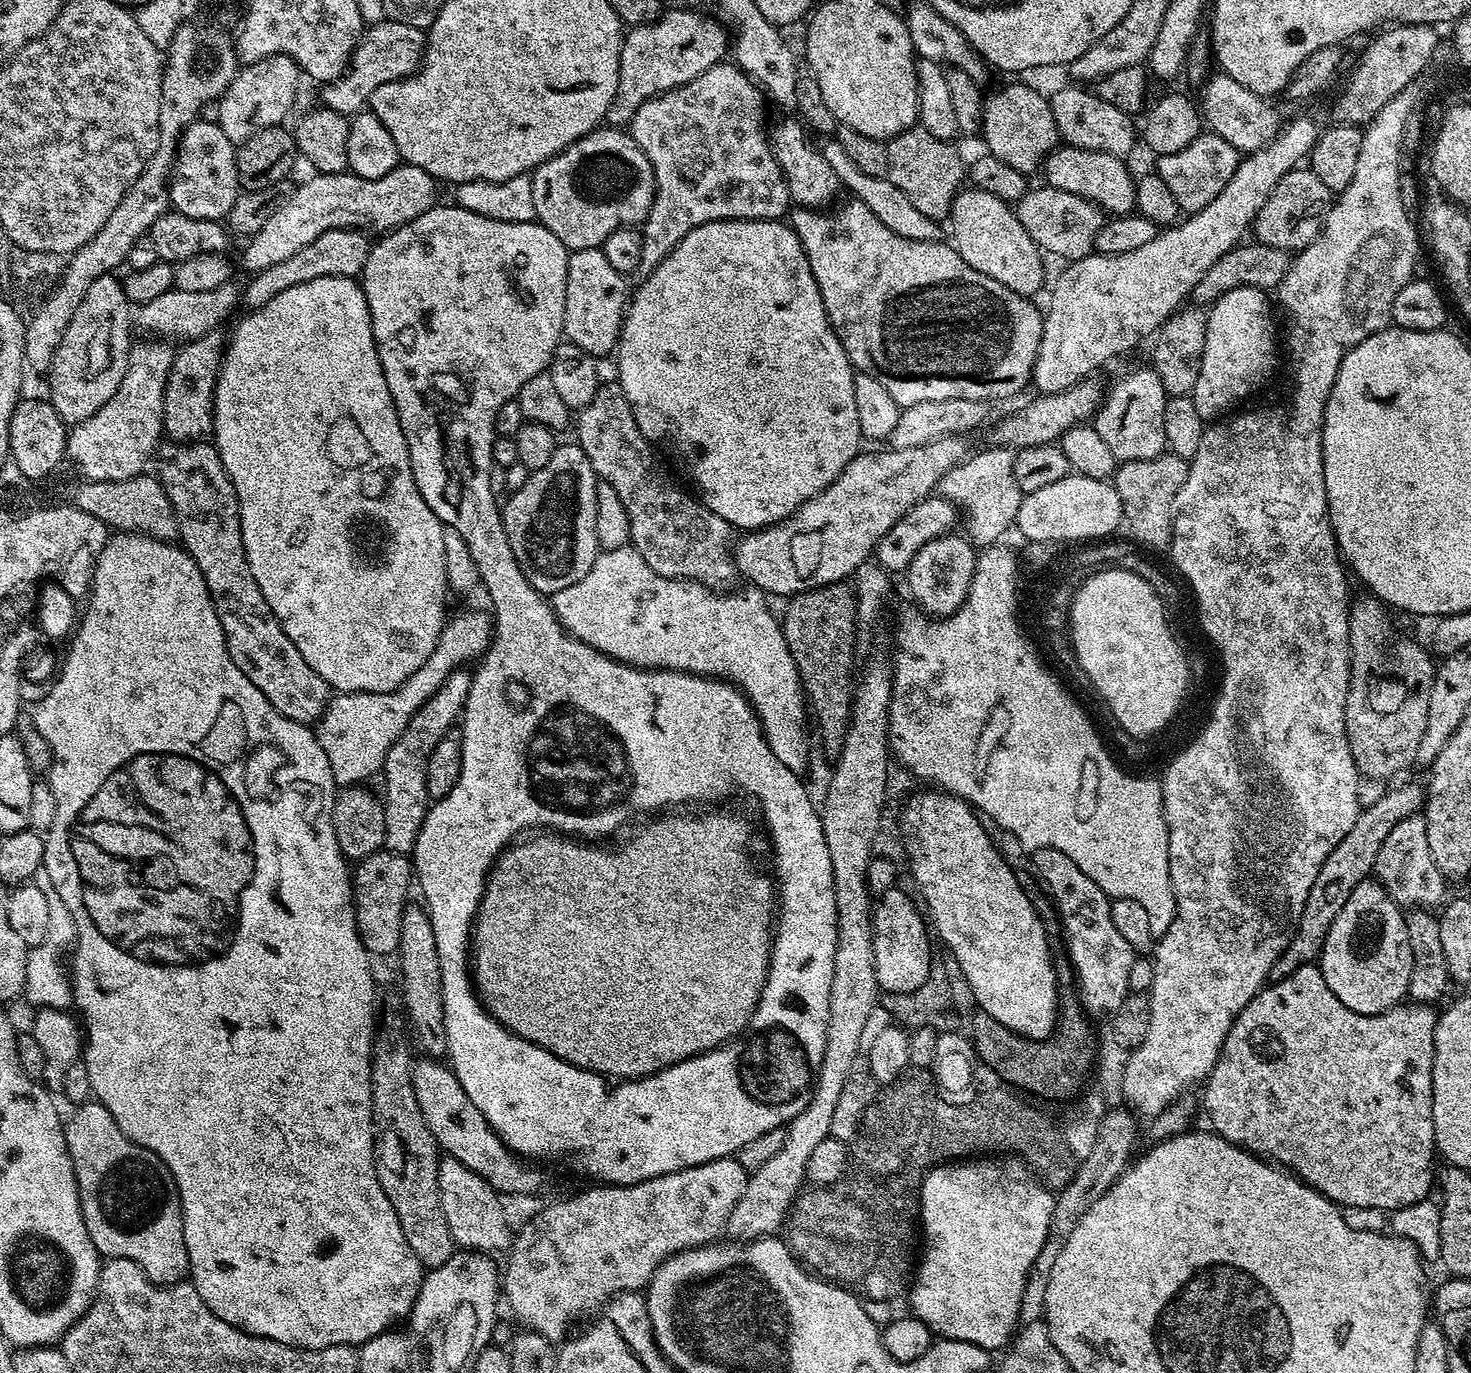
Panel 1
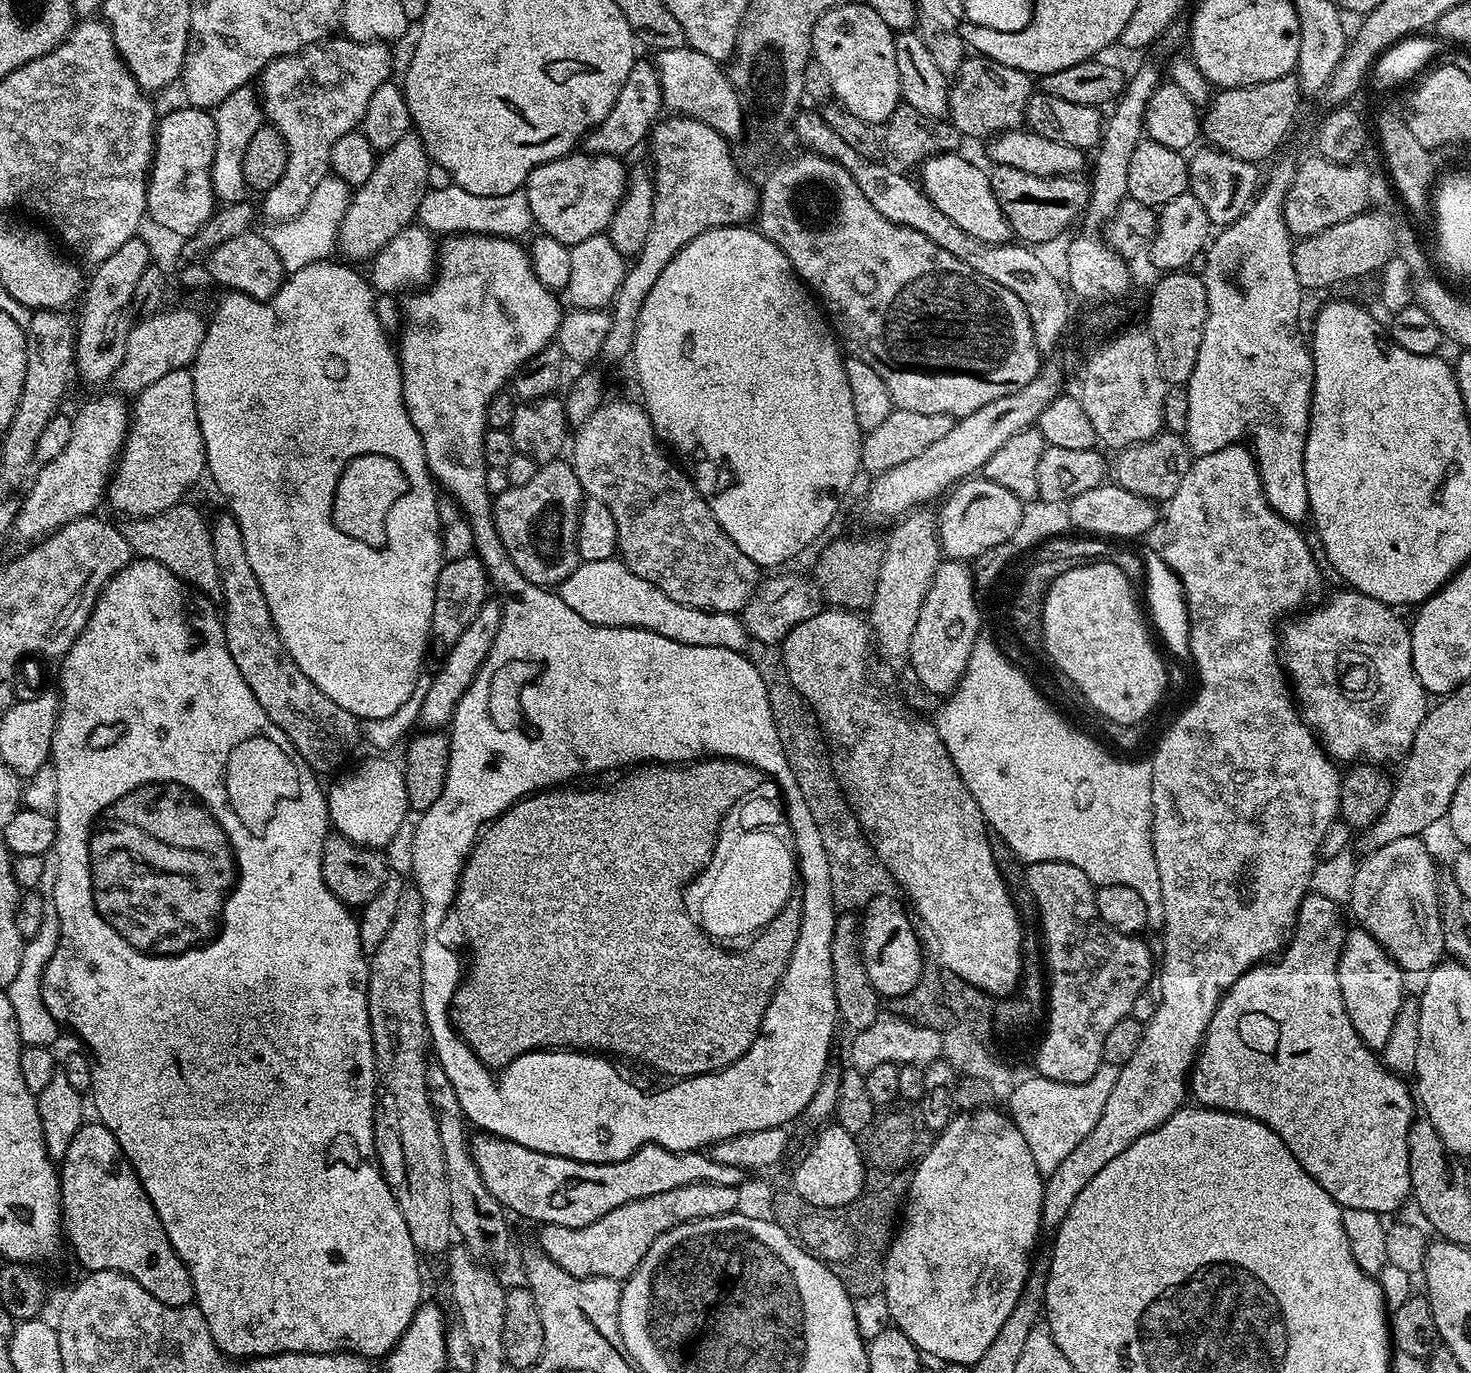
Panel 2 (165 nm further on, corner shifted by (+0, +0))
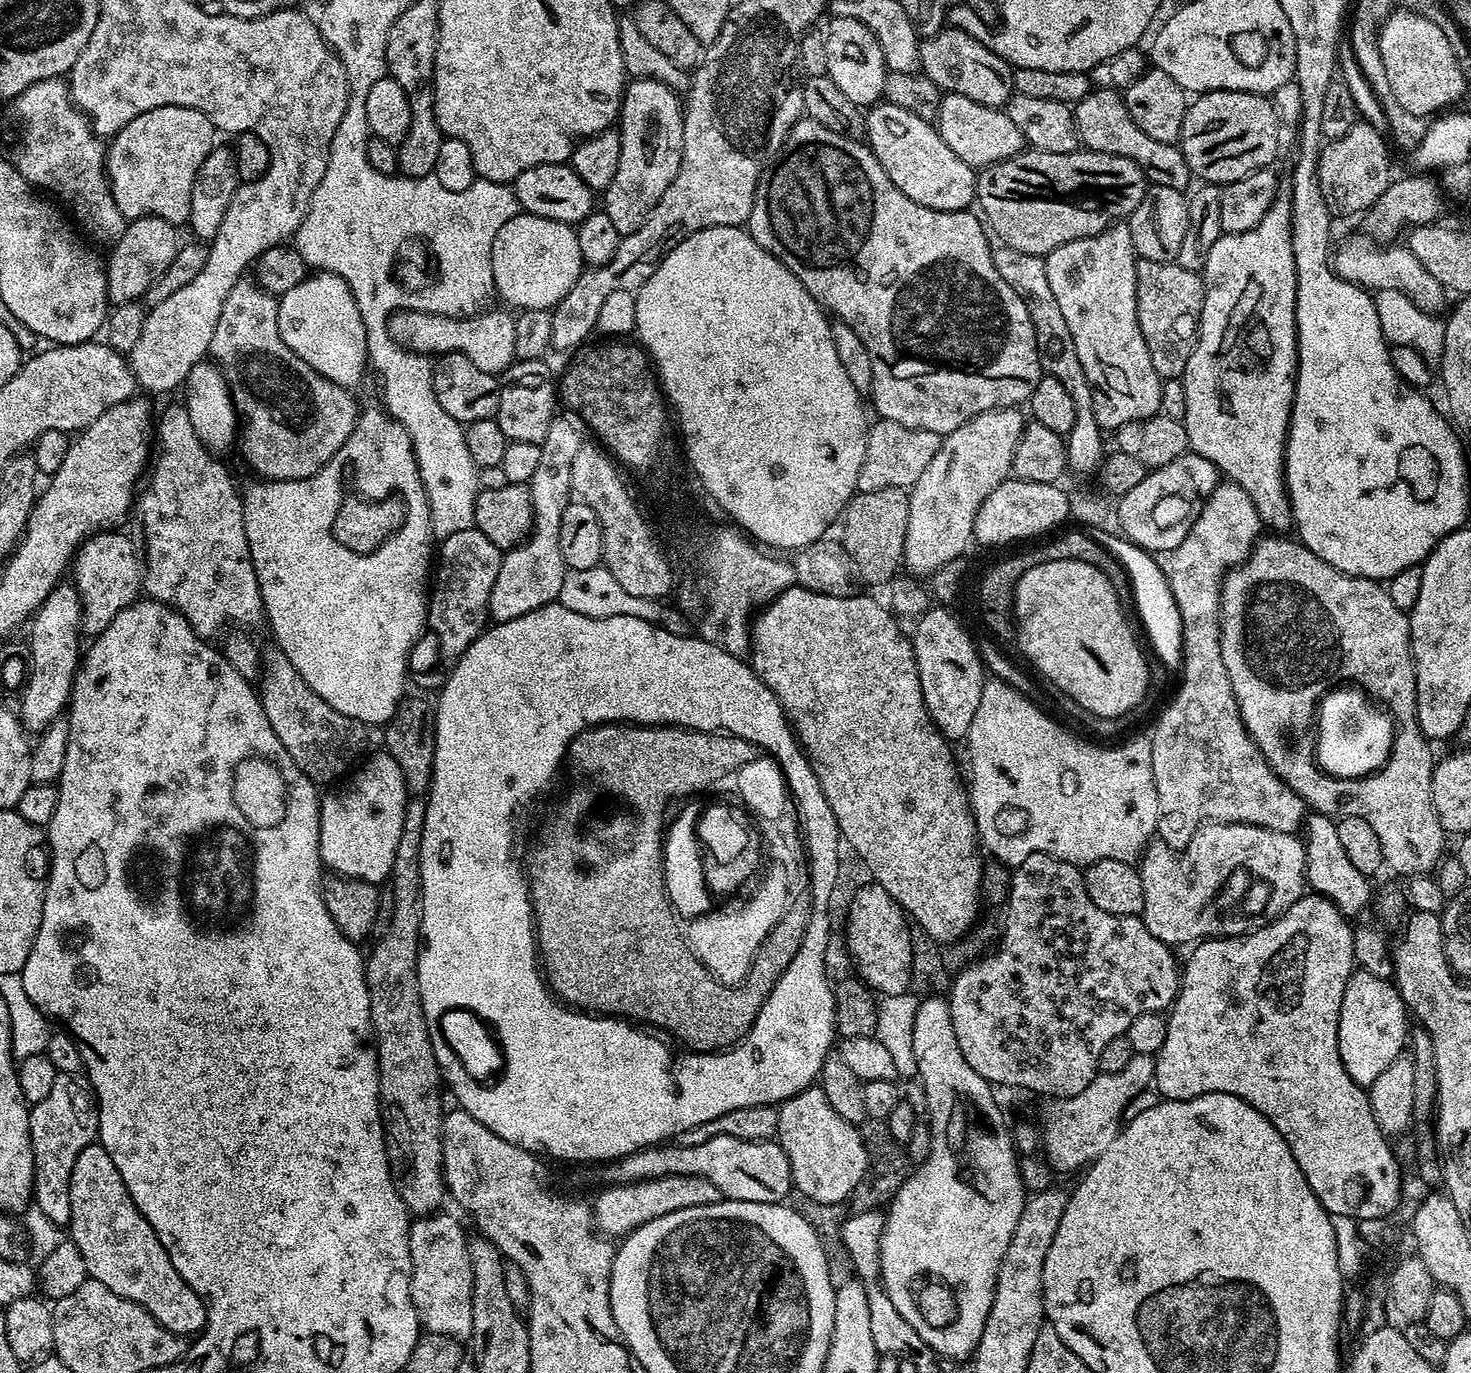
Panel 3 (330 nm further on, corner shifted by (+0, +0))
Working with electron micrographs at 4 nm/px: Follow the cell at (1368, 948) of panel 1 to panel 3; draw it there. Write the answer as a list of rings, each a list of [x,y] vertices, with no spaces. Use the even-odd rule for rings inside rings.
[[[1363,970],[1353,971],[1342,994],[1342,1010],[1338,1018],[1338,1054],[1346,1066],[1346,1074],[1354,1082],[1367,1086],[1405,1051],[1410,1036],[1410,1013],[1391,979],[1383,980]]]

